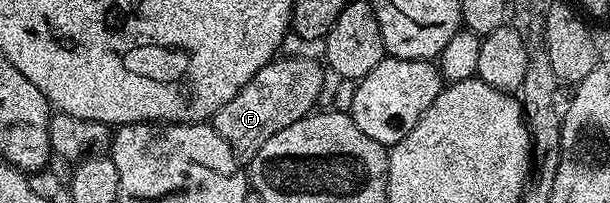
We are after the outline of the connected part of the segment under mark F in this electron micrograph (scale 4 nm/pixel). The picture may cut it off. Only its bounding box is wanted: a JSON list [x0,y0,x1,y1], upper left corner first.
[210,57,324,161]

